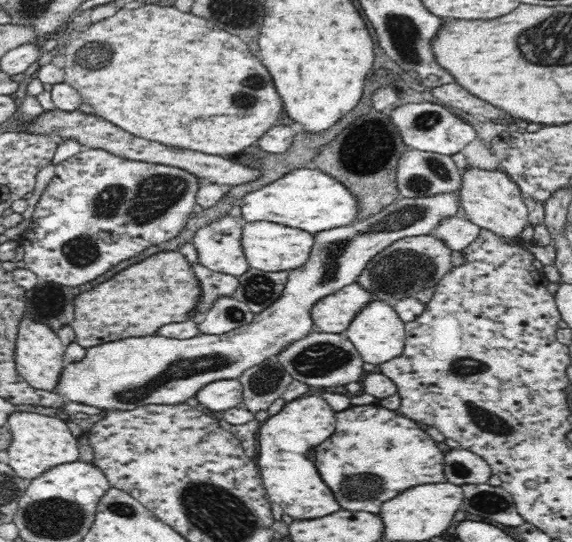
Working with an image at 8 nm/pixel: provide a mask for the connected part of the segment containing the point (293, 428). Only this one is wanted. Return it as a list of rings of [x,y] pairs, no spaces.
[[[305,396],[286,403],[283,410],[271,416],[259,428],[257,464],[261,471],[262,484],[269,495],[270,502],[281,506],[283,512],[293,520],[313,520],[329,516],[340,509],[337,499],[329,487],[325,485],[314,464],[314,448],[327,440],[327,436],[335,430],[335,412],[331,406],[319,396]]]

